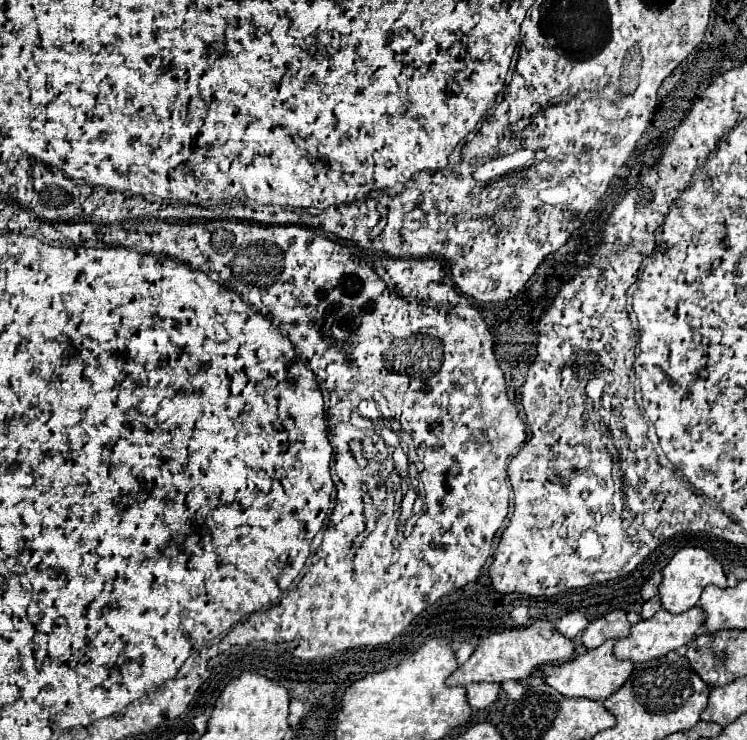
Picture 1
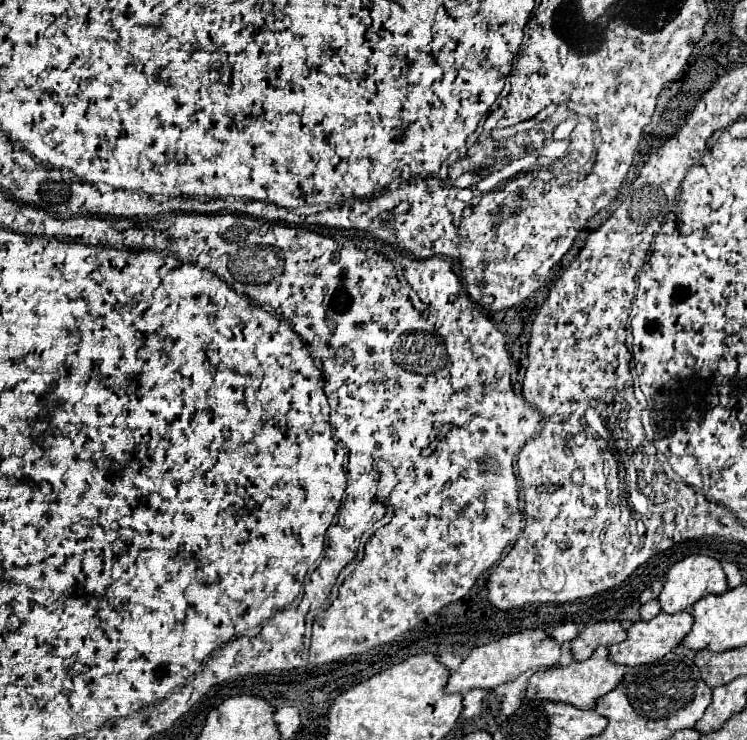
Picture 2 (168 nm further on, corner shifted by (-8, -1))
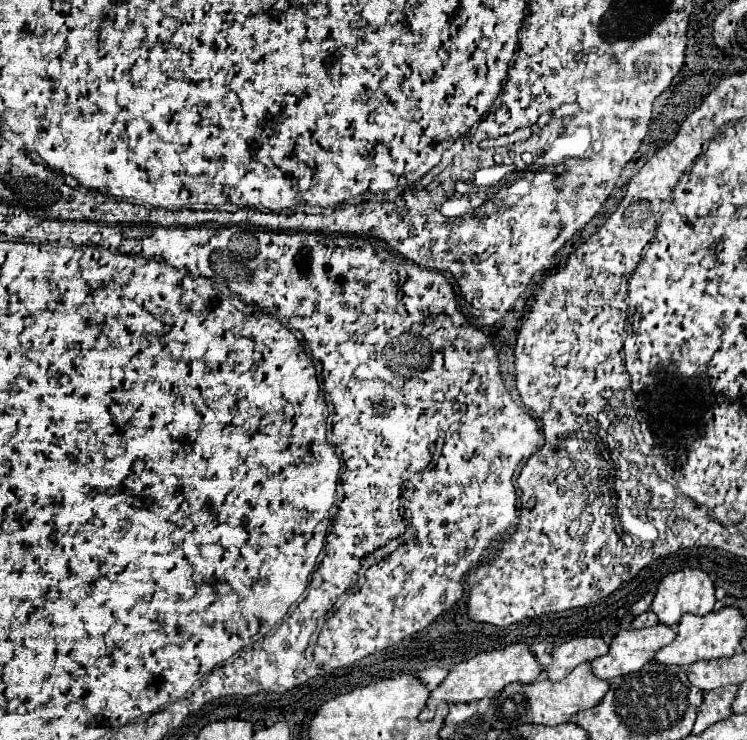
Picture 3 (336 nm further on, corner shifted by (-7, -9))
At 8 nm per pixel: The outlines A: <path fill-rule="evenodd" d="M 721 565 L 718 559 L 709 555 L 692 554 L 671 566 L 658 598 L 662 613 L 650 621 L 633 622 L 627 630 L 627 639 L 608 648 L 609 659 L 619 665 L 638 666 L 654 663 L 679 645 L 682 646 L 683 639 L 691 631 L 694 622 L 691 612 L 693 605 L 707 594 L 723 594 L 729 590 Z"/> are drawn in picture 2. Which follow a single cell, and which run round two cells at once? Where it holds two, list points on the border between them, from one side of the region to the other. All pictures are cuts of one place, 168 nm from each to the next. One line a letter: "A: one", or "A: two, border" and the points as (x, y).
A: two, border (690, 611), (682, 610), (673, 614), (662, 612)

